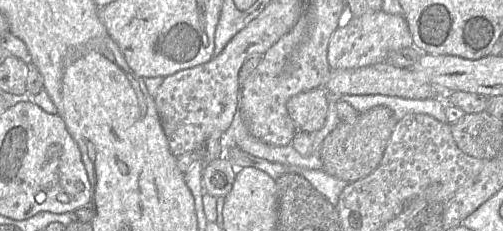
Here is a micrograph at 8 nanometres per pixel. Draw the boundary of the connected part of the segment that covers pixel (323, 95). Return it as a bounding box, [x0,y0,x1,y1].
[286,88,327,131]

